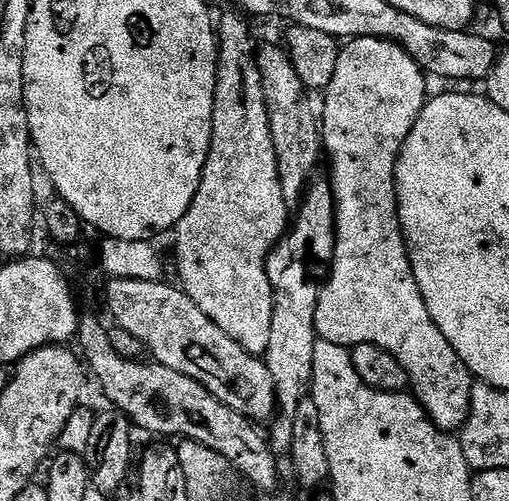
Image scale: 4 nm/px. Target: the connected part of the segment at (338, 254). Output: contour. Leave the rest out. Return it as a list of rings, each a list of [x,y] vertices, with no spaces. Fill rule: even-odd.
[[[351,39],[341,47],[335,77],[331,77],[331,85],[323,92],[325,115],[323,111],[319,119],[327,163],[329,159],[333,166],[331,186],[333,202],[337,204],[337,244],[329,279],[321,289],[315,325],[320,338],[340,347],[352,349],[366,343],[387,349],[387,353],[407,369],[412,394],[428,413],[429,420],[441,431],[457,433],[469,419],[475,380],[455,353],[451,341],[447,341],[439,325],[431,321],[431,313],[427,313],[405,248],[401,219],[397,215],[397,158],[401,156],[401,147],[413,122],[427,102],[425,79],[427,75],[423,68],[399,44],[389,39]]]

